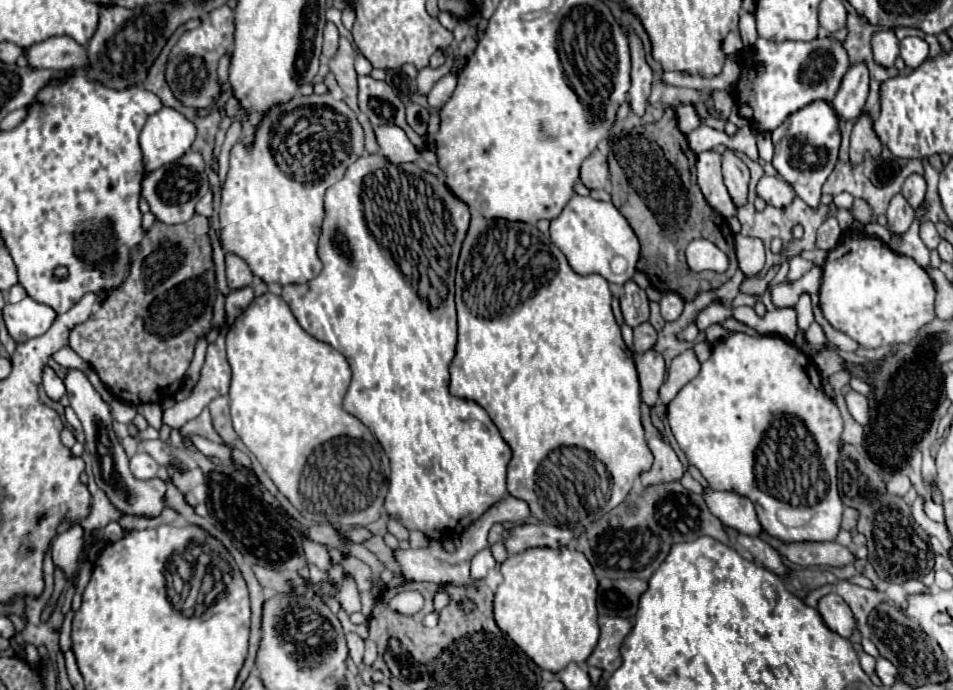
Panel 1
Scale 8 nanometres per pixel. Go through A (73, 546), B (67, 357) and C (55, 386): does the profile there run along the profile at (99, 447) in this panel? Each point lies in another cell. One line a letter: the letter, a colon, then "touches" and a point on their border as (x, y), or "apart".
A: apart
B: touches (76, 369)
C: touches (64, 385)

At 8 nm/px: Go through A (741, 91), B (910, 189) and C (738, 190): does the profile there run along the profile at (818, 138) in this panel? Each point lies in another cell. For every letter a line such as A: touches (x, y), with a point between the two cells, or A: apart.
A: touches (797, 110)
B: apart
C: apart

